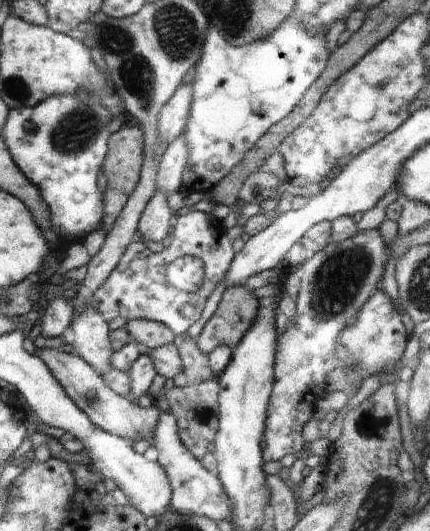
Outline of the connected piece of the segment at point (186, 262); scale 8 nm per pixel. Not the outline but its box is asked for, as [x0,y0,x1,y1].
[166,255,203,293]

